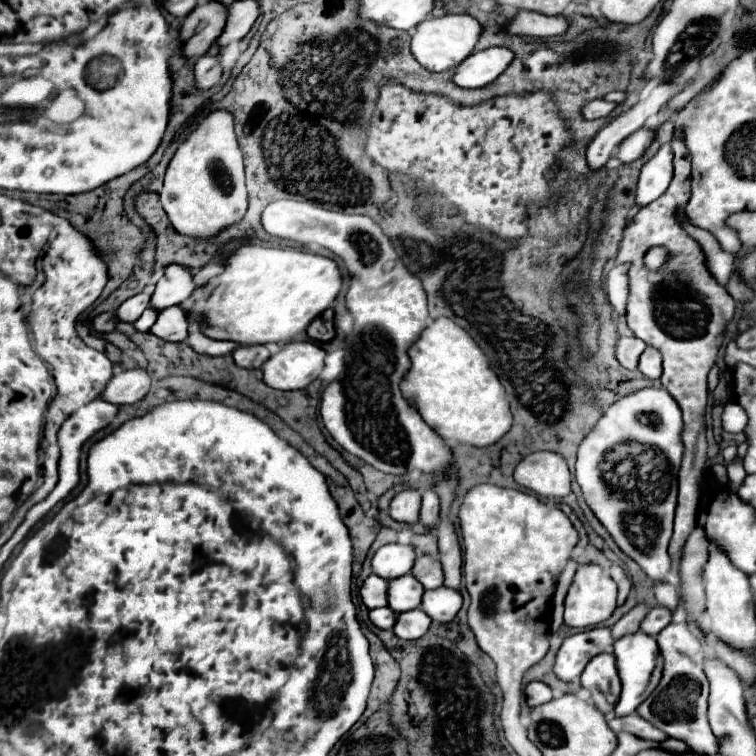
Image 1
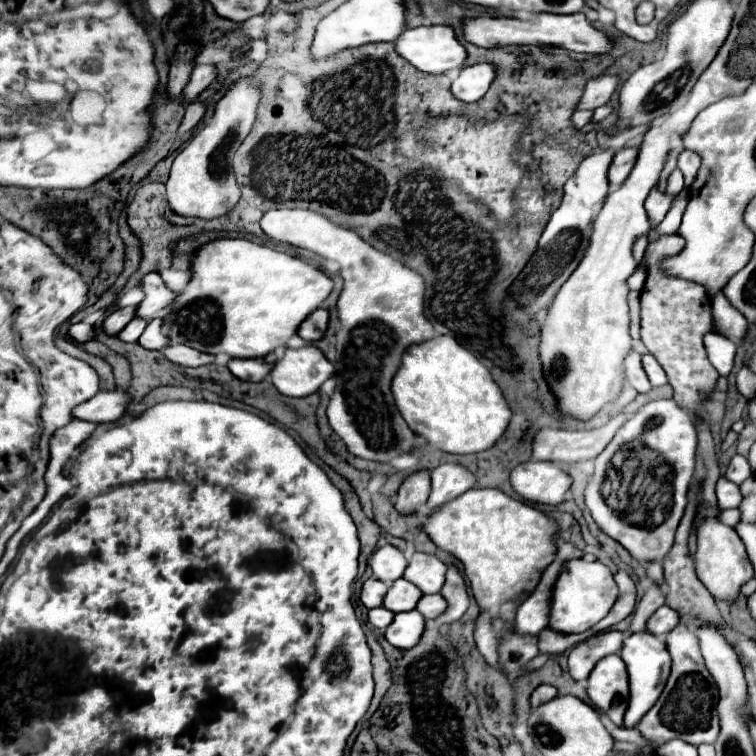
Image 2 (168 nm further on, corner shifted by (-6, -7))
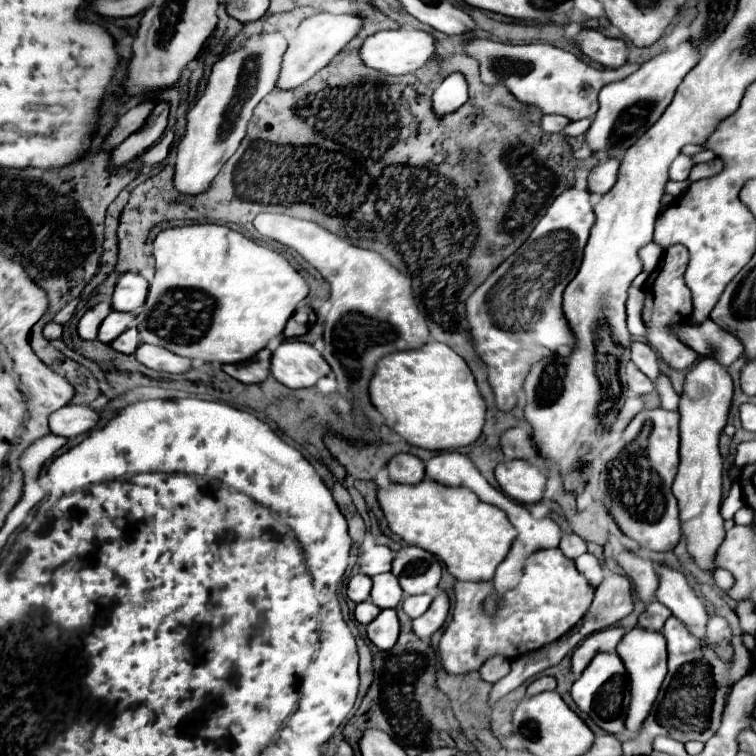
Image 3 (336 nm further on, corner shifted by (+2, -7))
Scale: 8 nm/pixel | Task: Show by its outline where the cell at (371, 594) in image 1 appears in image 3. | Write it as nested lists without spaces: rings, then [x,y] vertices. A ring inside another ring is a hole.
[[[354,575],[354,577],[350,577],[350,581],[348,581],[348,597],[354,601],[354,603],[360,603],[360,601],[366,601],[368,599],[368,595],[370,595],[370,589],[372,589],[372,581],[370,581],[370,577],[366,577],[366,575]]]

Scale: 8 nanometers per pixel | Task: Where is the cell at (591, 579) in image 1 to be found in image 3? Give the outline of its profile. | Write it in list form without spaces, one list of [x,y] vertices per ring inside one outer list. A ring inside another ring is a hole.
[[[540,549],[532,553],[530,563],[524,567],[522,579],[518,583],[518,587],[502,597],[498,601],[496,613],[488,615],[484,611],[484,601],[494,593],[494,581],[456,581],[454,583],[454,611],[452,611],[452,621],[448,623],[440,645],[438,645],[438,657],[440,657],[440,665],[446,673],[450,675],[462,675],[462,673],[470,673],[470,671],[478,671],[488,659],[492,659],[494,655],[502,655],[508,661],[520,657],[522,653],[530,653],[536,651],[556,639],[560,639],[560,635],[564,635],[566,631],[570,631],[580,619],[582,615],[588,611],[592,597],[594,597],[594,589],[588,585],[586,577],[578,573],[576,565],[572,559],[564,557],[564,553],[560,549]]]

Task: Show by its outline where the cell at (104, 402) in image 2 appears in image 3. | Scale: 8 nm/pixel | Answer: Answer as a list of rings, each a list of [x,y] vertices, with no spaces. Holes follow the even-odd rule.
[[[64,405],[62,409],[50,415],[48,427],[50,427],[50,433],[72,439],[72,437],[88,433],[96,423],[98,423],[98,413],[92,411],[90,407]]]

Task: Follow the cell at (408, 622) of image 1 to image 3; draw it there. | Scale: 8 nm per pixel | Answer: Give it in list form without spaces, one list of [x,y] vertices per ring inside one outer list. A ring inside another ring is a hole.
[[[384,609],[380,615],[366,625],[368,639],[382,651],[388,651],[392,643],[396,643],[396,635],[400,633],[400,623],[394,609]]]

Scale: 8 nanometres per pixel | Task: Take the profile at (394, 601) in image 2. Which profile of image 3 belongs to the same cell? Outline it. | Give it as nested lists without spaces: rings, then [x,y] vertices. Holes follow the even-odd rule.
[[[384,573],[384,575],[376,575],[372,577],[372,593],[370,599],[376,607],[380,609],[394,609],[400,599],[402,599],[402,591],[400,591],[400,583],[392,573]]]

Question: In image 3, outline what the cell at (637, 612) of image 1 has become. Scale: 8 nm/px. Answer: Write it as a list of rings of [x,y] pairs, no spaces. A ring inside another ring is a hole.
[[[622,549],[616,555],[616,561],[626,571],[626,575],[634,581],[638,597],[644,603],[650,603],[656,591],[656,567],[652,567],[652,561],[648,557],[642,557],[626,549]]]

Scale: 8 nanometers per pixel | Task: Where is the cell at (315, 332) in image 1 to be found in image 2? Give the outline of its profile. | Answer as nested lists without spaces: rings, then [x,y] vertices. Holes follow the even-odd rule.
[[[316,309],[302,325],[300,325],[300,331],[298,335],[304,339],[304,341],[320,341],[324,335],[326,335],[326,329],[328,329],[328,311],[326,309]]]

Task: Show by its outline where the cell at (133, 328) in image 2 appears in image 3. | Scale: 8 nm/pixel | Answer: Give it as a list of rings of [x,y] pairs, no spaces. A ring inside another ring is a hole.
[[[112,311],[112,313],[104,319],[104,323],[100,325],[100,329],[98,329],[98,337],[96,337],[96,339],[102,341],[102,343],[112,343],[112,339],[116,339],[122,331],[128,329],[128,325],[130,325],[132,319],[134,319],[132,313]]]

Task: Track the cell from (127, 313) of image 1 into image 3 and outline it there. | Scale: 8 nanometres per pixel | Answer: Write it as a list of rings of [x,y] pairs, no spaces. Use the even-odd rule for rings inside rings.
[[[98,303],[92,309],[88,309],[82,315],[82,319],[78,321],[78,327],[76,327],[80,339],[96,339],[96,331],[110,311],[112,311],[110,303]]]

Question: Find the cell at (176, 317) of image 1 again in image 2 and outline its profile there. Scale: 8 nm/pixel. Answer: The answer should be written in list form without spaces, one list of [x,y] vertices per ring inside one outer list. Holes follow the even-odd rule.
[[[154,319],[148,323],[146,331],[142,333],[142,337],[138,339],[142,347],[148,347],[148,349],[164,349],[170,345],[170,339],[162,333],[162,319]]]

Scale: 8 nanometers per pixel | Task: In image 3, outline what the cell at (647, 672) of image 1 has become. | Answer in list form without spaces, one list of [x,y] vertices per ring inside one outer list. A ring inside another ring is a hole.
[[[634,627],[630,633],[624,635],[624,639],[618,645],[618,655],[620,659],[624,659],[624,665],[628,667],[628,675],[632,679],[632,707],[628,709],[628,723],[626,729],[630,733],[640,733],[644,719],[648,717],[660,685],[668,673],[666,667],[666,639],[662,633],[650,631],[650,629],[642,629],[642,627]]]

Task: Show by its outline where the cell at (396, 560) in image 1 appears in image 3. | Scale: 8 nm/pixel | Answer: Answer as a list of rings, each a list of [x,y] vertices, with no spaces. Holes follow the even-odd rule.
[[[376,545],[360,555],[360,571],[368,577],[374,577],[378,573],[386,573],[386,571],[390,571],[392,559],[394,559],[394,553],[388,547]]]

